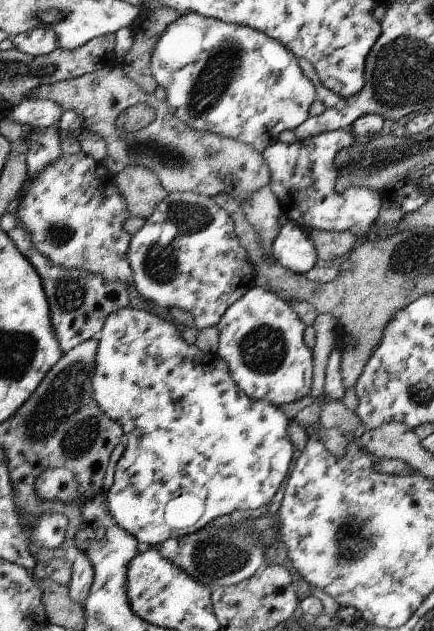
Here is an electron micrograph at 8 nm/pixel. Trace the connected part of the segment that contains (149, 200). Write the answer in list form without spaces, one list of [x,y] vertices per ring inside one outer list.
[[[127,165],[116,174],[115,181],[127,201],[131,217],[148,219],[167,196],[160,177],[147,167]]]

